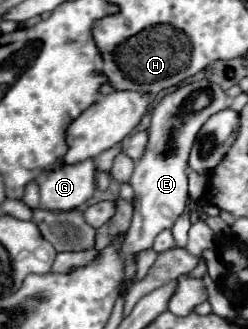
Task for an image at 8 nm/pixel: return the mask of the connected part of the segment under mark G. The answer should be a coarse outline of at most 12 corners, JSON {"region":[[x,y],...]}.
{"region":[[93,159],[41,179],[41,207],[71,211],[95,191]]}

